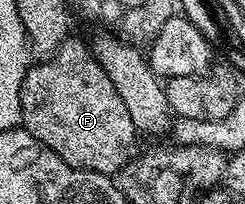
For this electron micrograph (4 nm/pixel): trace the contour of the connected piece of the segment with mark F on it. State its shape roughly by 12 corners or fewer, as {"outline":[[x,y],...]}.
{"outline":[[68,37],[21,83],[22,126],[112,177],[137,132],[92,48]]}

